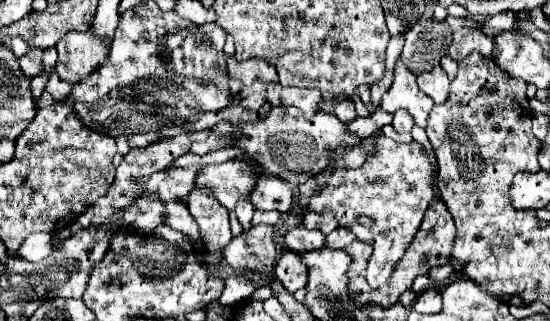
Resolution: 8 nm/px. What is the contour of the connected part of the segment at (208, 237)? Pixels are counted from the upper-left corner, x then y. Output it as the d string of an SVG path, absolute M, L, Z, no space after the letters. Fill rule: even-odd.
M193 191L187 197L187 209L199 225L201 253L205 263L217 267L223 259L223 247L231 241L229 211L201 191Z

